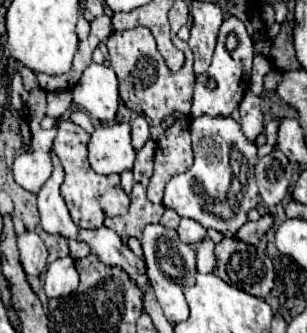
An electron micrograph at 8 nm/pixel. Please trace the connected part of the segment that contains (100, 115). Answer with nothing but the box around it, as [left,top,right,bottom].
[71,64,119,122]

